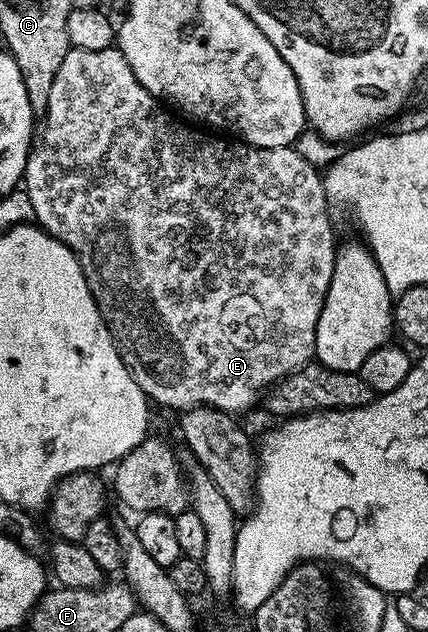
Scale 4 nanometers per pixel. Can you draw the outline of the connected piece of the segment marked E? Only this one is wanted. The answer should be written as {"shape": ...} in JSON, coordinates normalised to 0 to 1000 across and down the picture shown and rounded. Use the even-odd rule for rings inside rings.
{"shape":[[[266,73],[250,79],[164,76],[157,92],[147,92],[147,98],[138,103],[138,111],[129,116],[129,130],[119,134],[119,152],[110,155],[110,168],[91,190],[91,207],[84,210],[68,237],[54,280],[56,297],[58,310],[68,315],[70,326],[77,328],[79,343],[75,342],[75,347],[93,359],[103,361],[114,372],[154,386],[175,402],[175,408],[194,427],[194,440],[203,440],[203,459],[213,459],[213,472],[222,472],[222,484],[231,484],[231,497],[241,503],[259,535],[273,544],[273,552],[297,579],[297,585],[360,641],[379,639],[386,646],[414,646],[411,649],[509,646],[514,652],[565,655],[563,652],[577,650],[607,630],[610,619],[617,614],[621,617],[636,616],[640,609],[664,601],[668,595],[680,593],[682,589],[701,589],[715,576],[734,568],[736,522],[745,516],[745,497],[755,491],[755,478],[764,472],[764,459],[773,453],[773,434],[783,421],[790,388],[785,384],[778,386],[778,348],[769,343],[773,324],[759,312],[759,286],[752,274],[743,267],[729,266],[717,256],[708,256],[708,250],[699,250],[692,233],[607,234],[605,231],[565,228],[551,218],[528,218],[516,212],[491,212],[486,207],[463,206],[458,201],[416,188],[379,160],[369,158],[364,152],[357,152],[329,134],[325,123],[315,123],[297,92],[283,84],[280,74]]]}

